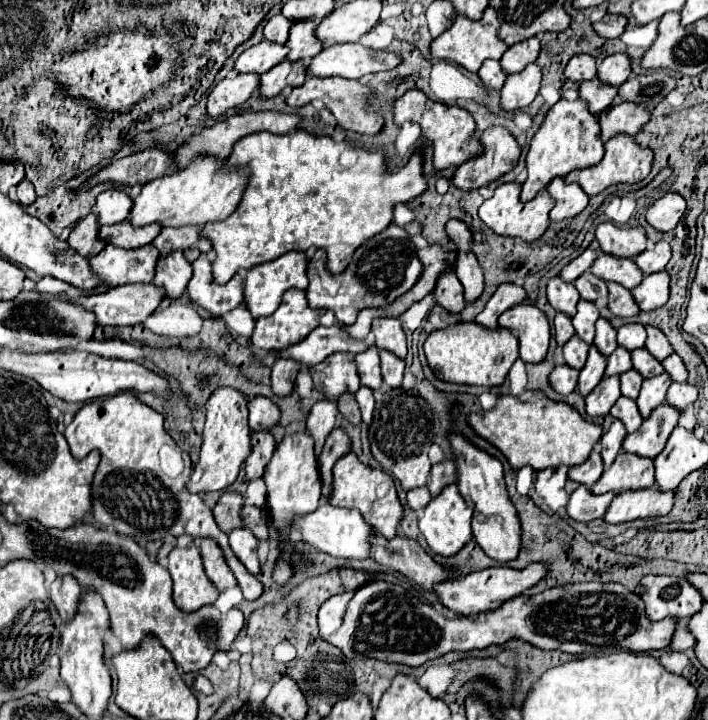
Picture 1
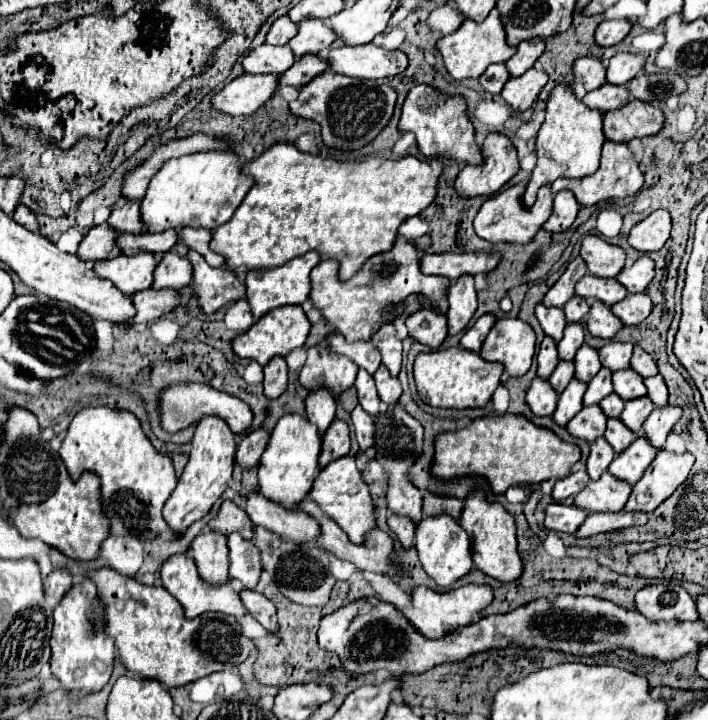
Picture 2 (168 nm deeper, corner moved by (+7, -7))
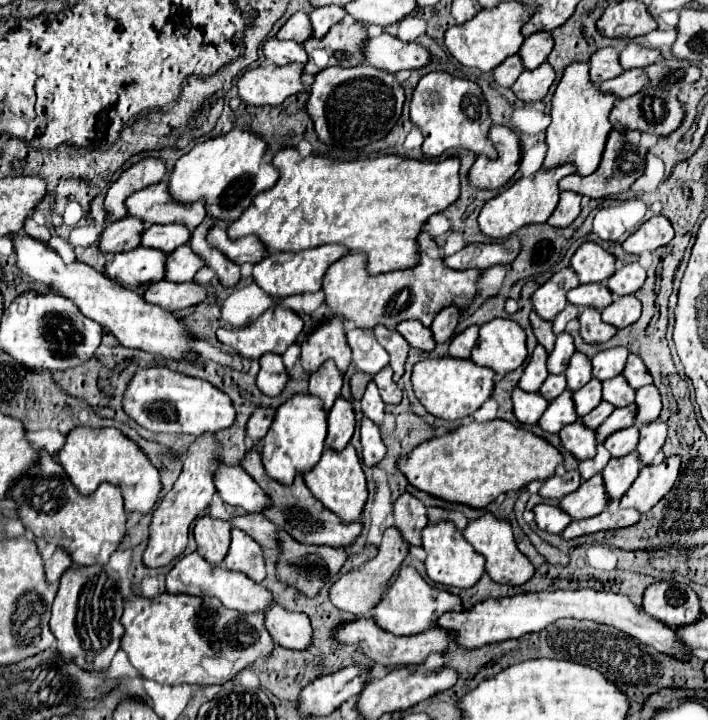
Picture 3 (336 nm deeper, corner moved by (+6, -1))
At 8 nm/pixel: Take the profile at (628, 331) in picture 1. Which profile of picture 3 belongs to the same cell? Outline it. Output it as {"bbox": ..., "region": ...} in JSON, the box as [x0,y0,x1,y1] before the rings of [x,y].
{"bbox":[591,348,629,382],"region":[[[611,348],[611,350],[603,350],[603,352],[595,354],[591,360],[593,378],[603,382],[603,380],[619,376],[623,372],[623,364],[625,364],[627,356],[629,356],[629,352],[625,348]]]}

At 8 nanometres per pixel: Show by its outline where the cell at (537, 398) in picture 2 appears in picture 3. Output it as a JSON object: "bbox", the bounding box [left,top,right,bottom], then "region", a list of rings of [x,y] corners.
{"bbox":[511,388,549,424],"region":[[[519,388],[513,390],[511,400],[513,400],[513,414],[521,424],[535,424],[549,406],[537,392],[519,392]]]}

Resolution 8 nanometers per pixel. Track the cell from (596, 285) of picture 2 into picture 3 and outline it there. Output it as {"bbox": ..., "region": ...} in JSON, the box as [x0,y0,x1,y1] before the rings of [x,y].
{"bbox":[567,282,613,310],"region":[[[603,282],[587,284],[587,286],[583,284],[567,292],[567,302],[573,306],[581,306],[581,308],[589,306],[589,308],[603,310],[613,302],[613,296],[611,292],[607,292],[607,286]]]}

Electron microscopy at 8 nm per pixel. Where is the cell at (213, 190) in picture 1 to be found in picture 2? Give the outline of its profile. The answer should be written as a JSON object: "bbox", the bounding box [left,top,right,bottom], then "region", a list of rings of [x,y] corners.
{"bbox":[142,150,252,232],"region":[[[210,150],[172,158],[152,178],[150,188],[142,198],[142,224],[148,232],[184,226],[214,230],[232,218],[252,184],[252,178],[240,172],[236,154],[230,150]]]}

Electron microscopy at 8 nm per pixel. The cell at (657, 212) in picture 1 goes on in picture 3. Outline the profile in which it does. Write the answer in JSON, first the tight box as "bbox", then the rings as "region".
{"bbox":[621,216,673,254],"region":[[[655,216],[651,220],[647,220],[645,224],[641,224],[641,228],[631,234],[621,246],[627,254],[643,254],[643,252],[653,252],[659,246],[669,244],[669,240],[673,238],[673,226],[667,218],[663,216]]]}

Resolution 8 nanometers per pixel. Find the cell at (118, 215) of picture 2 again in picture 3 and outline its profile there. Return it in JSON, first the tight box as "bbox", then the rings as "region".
{"bbox":[127,180,207,233],"region":[[[165,180],[159,184],[153,184],[151,188],[143,188],[131,194],[127,198],[127,210],[131,216],[145,220],[145,226],[183,222],[187,224],[191,233],[207,216],[203,200],[197,200],[193,204],[181,204],[173,200]]]}

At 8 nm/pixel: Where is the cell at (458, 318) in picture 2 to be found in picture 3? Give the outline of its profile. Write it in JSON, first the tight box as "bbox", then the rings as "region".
{"bbox":[429,308,461,342],"region":[[[445,308],[443,312],[439,312],[439,316],[435,316],[433,324],[429,326],[435,342],[447,342],[453,336],[453,330],[455,330],[459,318],[461,318],[459,312],[455,312],[453,308]]]}

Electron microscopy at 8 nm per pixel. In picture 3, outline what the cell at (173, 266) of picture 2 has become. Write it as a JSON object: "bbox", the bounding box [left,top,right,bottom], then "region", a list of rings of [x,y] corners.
{"bbox":[167,244,205,282],"region":[[[183,244],[175,252],[167,254],[167,280],[191,282],[203,266],[205,262],[191,250],[191,246]]]}

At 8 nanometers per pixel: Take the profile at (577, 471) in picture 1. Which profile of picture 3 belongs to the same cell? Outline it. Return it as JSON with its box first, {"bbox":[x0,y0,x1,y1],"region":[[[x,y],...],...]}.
{"bbox":[539,470,581,500],"region":[[[577,470],[567,472],[565,476],[551,476],[541,488],[539,488],[539,496],[541,498],[549,498],[549,500],[561,500],[563,496],[575,492],[581,484],[581,476]]]}

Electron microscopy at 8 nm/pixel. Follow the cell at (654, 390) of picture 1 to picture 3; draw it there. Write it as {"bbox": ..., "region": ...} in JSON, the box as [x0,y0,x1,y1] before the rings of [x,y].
{"bbox":[595,404,635,444],"region":[[[631,404],[631,406],[627,406],[627,408],[621,408],[621,410],[615,408],[613,414],[597,428],[597,432],[595,432],[597,442],[603,444],[613,432],[633,426],[633,418],[635,418],[635,404]]]}

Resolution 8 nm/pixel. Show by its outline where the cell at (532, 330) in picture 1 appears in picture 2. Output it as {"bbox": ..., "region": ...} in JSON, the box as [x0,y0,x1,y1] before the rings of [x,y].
{"bbox":[480,318,536,376],"region":[[[500,318],[480,350],[482,358],[502,362],[510,376],[524,376],[532,366],[534,352],[536,334],[532,326],[520,318]]]}

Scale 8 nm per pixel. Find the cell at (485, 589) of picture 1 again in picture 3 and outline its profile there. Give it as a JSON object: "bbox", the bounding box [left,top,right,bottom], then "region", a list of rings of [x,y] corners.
{"bbox":[373,566,463,636],"region":[[[403,566],[397,574],[397,580],[389,586],[385,596],[379,600],[379,604],[373,608],[373,620],[379,628],[397,634],[397,636],[409,636],[419,634],[427,628],[433,628],[441,614],[451,610],[463,610],[461,602],[455,594],[449,594],[447,590],[439,590],[431,584],[427,584],[419,572],[411,566]]]}

